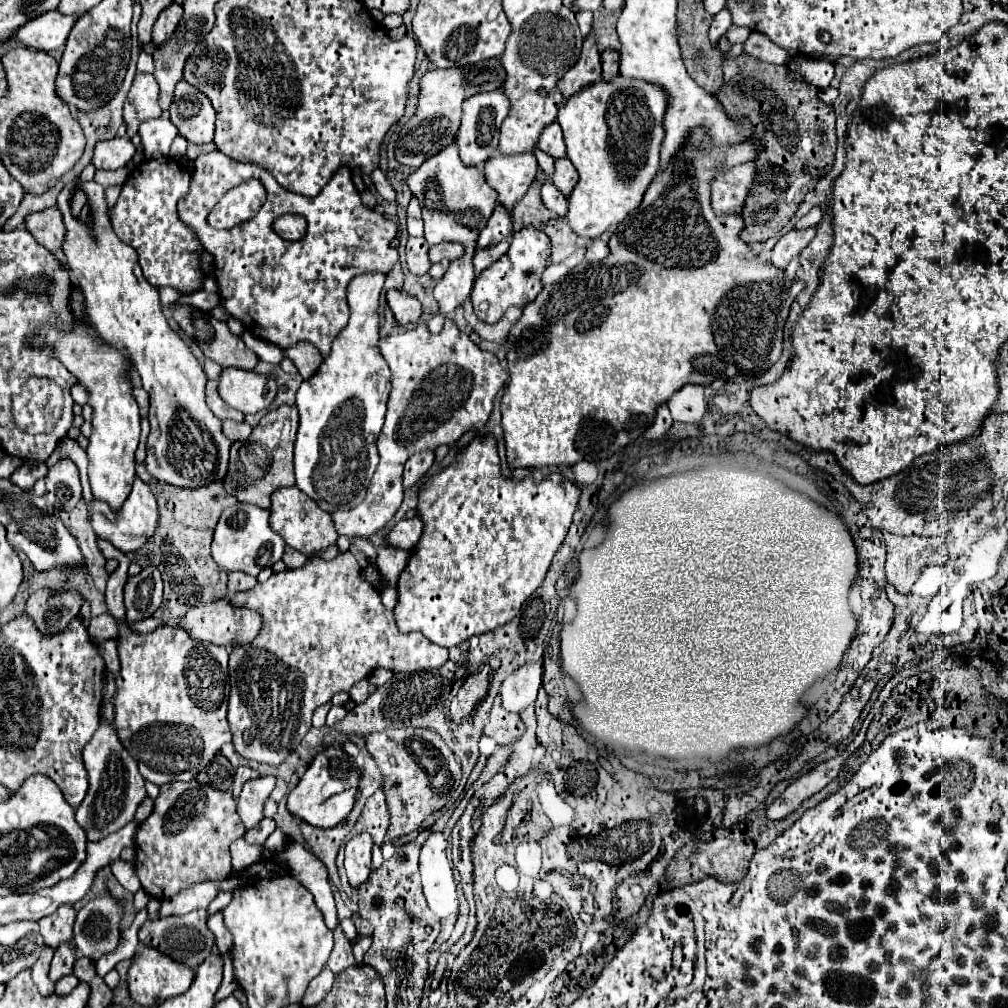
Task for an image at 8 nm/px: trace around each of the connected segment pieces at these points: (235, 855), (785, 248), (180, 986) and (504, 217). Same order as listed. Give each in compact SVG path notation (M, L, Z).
M238 838L230 846L230 856L232 856L232 870L234 872L244 872L248 866L256 864L264 854L264 846L258 844L248 844L244 838Z
M816 226L804 228L804 230L790 230L788 234L784 234L778 244L772 250L772 258L770 262L778 268L786 268L788 262L798 256L808 244L810 240L816 236Z
M142 948L134 956L134 962L130 966L128 990L130 990L130 996L134 1002L138 1002L142 1006L158 1006L166 998L184 994L192 984L192 978L194 978L194 972L188 966L180 966L178 962L172 962L168 956L160 954L158 950Z
M496 206L496 210L492 212L492 218L488 220L486 228L480 232L480 236L476 240L476 250L482 250L482 248L488 248L488 246L494 246L496 242L508 240L510 232L512 232L510 212Z

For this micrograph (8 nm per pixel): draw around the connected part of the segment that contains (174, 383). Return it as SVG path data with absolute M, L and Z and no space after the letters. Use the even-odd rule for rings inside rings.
M72 180L58 194L58 210L62 212L66 224L66 238L62 250L66 254L74 278L78 280L78 288L84 294L86 314L90 322L96 326L100 338L106 344L118 348L138 370L142 378L142 388L150 394L150 436L146 446L148 472L162 484L172 484L190 490L224 480L228 472L228 452L232 442L222 434L222 422L212 414L212 410L206 404L206 374L200 362L192 356L186 342L182 342L182 338L168 326L158 300L158 290L152 284L148 284L142 276L138 254L132 252L130 246L122 244L114 234L110 220L106 216L104 188L94 180Z

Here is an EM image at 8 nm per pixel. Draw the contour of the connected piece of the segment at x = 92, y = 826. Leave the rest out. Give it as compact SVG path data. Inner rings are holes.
M106 720L100 722L100 728L92 736L92 740L84 746L84 766L90 778L90 788L86 792L86 798L76 810L76 822L84 826L86 838L90 842L98 842L100 838L106 838L108 834L116 832L122 824L134 818L136 808L146 798L146 788L144 778L138 772L136 760L126 752L112 724Z

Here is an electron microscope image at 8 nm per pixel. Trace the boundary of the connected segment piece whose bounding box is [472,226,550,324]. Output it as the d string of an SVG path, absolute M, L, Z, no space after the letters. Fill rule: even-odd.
M528 226L520 230L520 234L514 234L508 254L500 258L500 262L494 262L474 280L472 306L476 316L488 324L494 324L504 316L504 312L510 306L526 306L528 302L532 302L536 294L542 290L540 276L546 268L548 256L550 256L550 246L548 246L548 236L544 232L532 230L532 226ZM512 248L518 248L518 252Z

